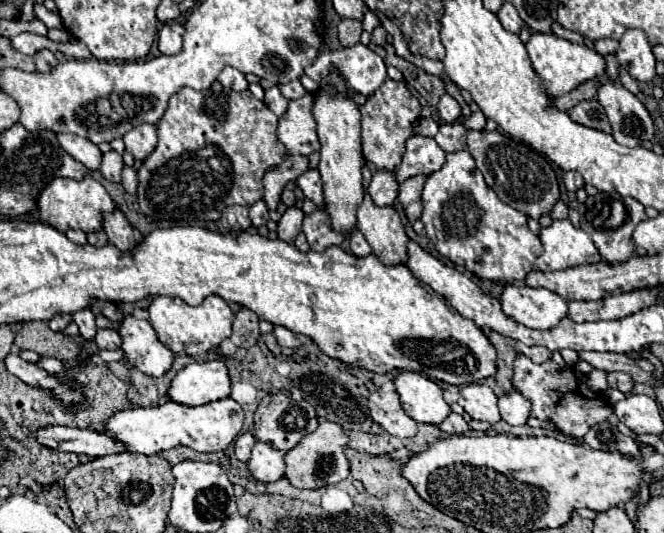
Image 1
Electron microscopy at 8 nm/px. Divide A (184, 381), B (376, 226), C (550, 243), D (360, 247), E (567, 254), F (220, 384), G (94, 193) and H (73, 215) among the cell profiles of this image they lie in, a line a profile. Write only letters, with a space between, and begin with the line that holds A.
A F
B
C E
D
G H

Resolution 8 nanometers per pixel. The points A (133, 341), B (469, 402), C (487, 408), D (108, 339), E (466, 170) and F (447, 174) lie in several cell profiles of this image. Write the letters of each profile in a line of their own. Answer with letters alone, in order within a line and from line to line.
A
B C
D
E F

